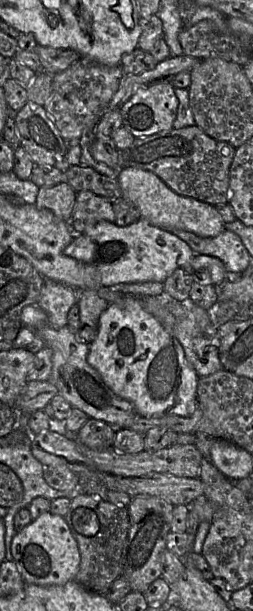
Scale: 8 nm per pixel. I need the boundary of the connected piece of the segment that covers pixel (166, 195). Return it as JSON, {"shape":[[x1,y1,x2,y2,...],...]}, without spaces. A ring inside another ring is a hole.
{"shape":[[132,167,121,168,118,181,124,198,131,201,139,210,141,218,153,226,169,232,174,229,188,231,205,238,215,237,226,230,216,207,175,193,151,171]]}

